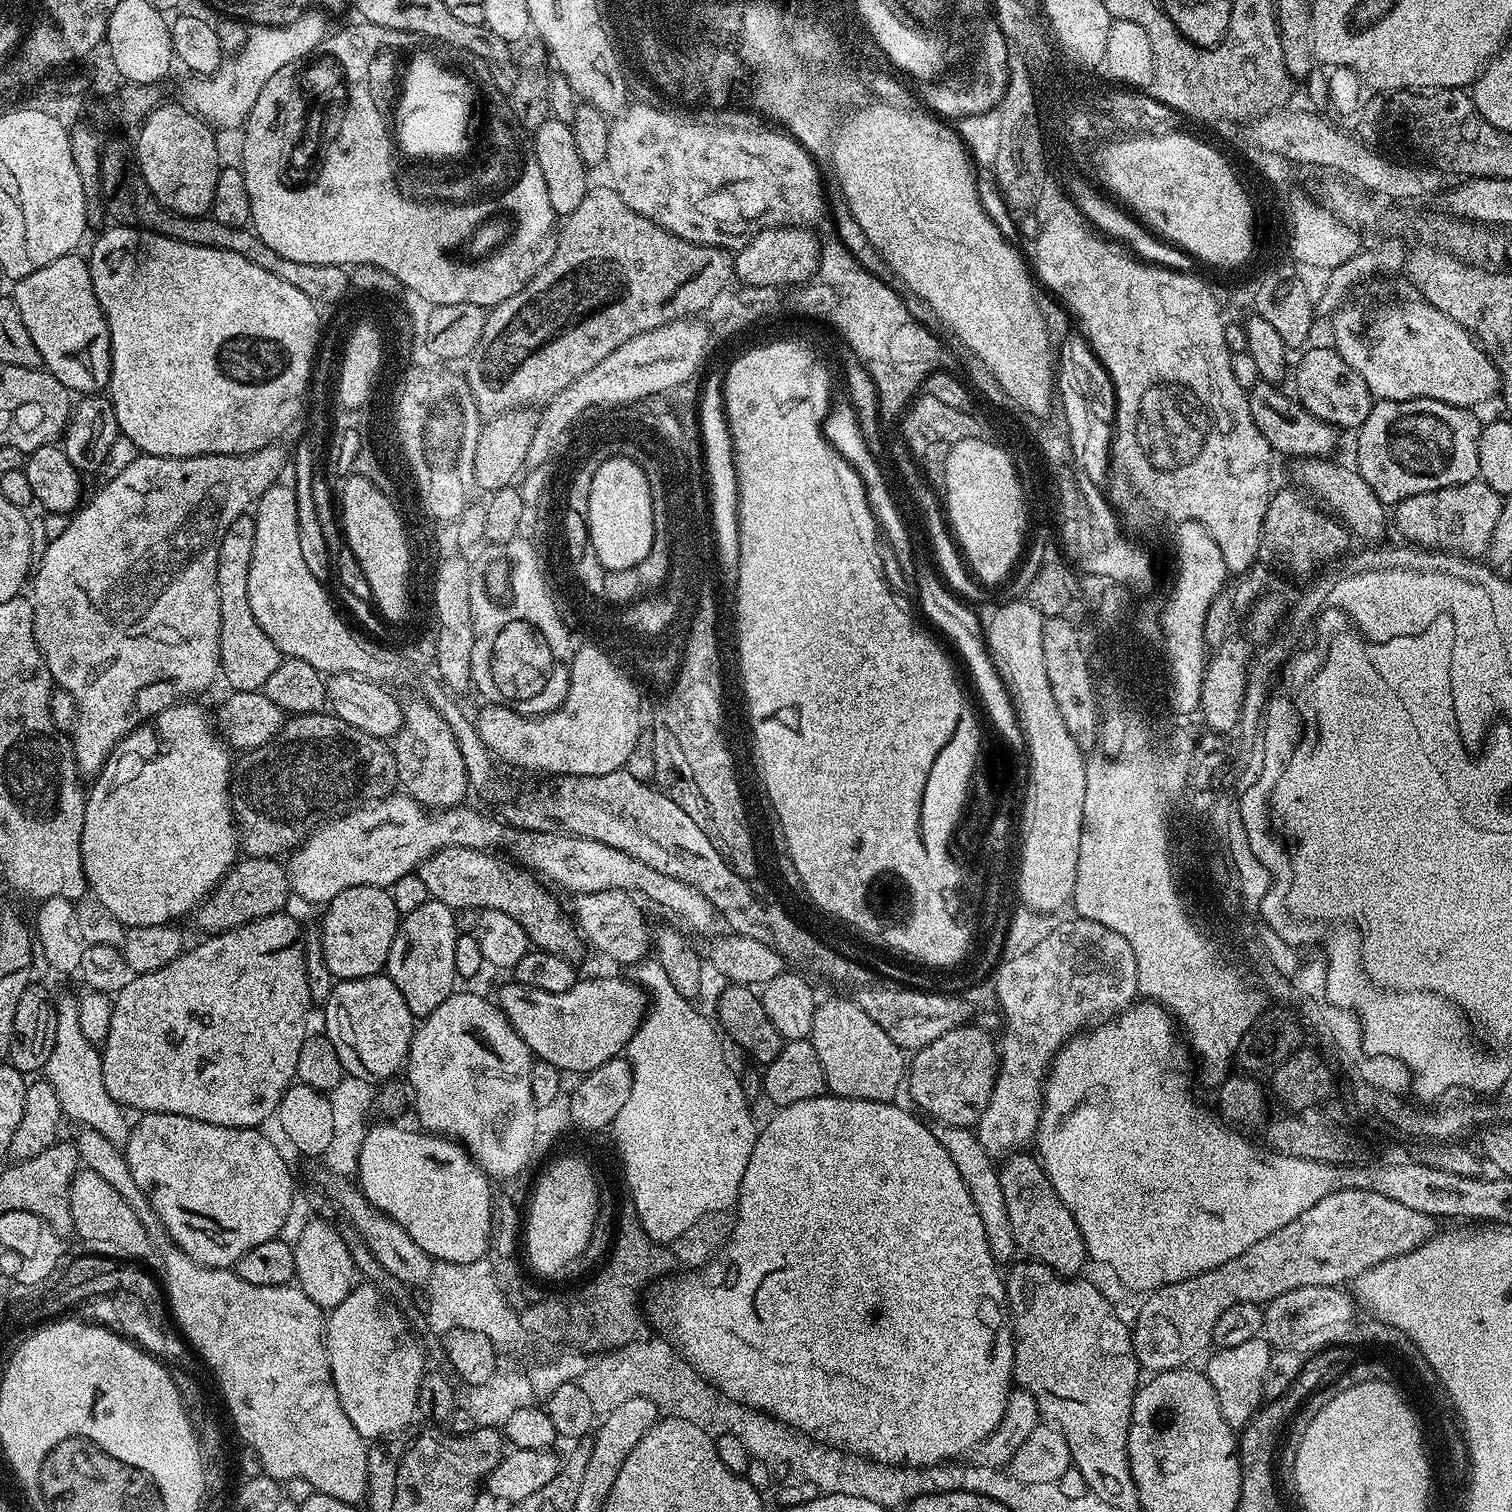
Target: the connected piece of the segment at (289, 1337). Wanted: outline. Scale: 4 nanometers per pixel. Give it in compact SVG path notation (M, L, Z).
M81 1127L77 1132L80 1133L74 1137L74 1143L80 1155L81 1165L87 1171L98 1174L98 1178L106 1178L106 1182L110 1182L110 1186L114 1186L114 1190L118 1190L118 1194L122 1194L122 1198L126 1201L126 1206L130 1206L130 1210L134 1210L134 1215L138 1217L138 1222L142 1222L146 1234L152 1239L153 1249L159 1250L159 1248L168 1247L161 1254L160 1260L164 1263L162 1287L166 1293L166 1304L170 1309L170 1316L173 1316L171 1319L174 1321L177 1329L185 1331L192 1336L192 1340L199 1344L201 1352L204 1352L204 1356L211 1360L212 1367L216 1369L216 1372L220 1373L220 1380L223 1380L224 1390L227 1392L228 1400L232 1403L232 1411L235 1413L236 1420L239 1421L240 1428L243 1429L242 1436L247 1437L253 1445L256 1445L256 1451L261 1456L263 1475L270 1476L277 1482L286 1482L290 1478L306 1478L306 1482L310 1482L310 1486L314 1486L319 1495L338 1498L347 1504L359 1505L368 1495L368 1451L370 1448L364 1437L358 1434L358 1430L354 1430L354 1422L350 1422L350 1418L346 1418L346 1410L342 1410L342 1402L338 1402L338 1390L334 1390L334 1382L330 1374L330 1362L328 1361L326 1346L324 1345L325 1309L319 1308L314 1301L306 1298L306 1294L299 1286L289 1286L286 1284L282 1286L254 1286L250 1282L243 1280L240 1276L237 1276L235 1271L226 1268L206 1268L204 1265L199 1264L197 1260L192 1260L180 1248L169 1246L168 1231L162 1226L162 1222L154 1208L150 1206L148 1195L141 1190L138 1182L134 1182L134 1174L130 1174L130 1166L126 1162L121 1147L107 1141L106 1138L102 1138L102 1134L98 1134L98 1130Z

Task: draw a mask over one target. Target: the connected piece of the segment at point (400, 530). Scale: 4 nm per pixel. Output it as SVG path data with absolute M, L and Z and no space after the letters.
M367 476L351 479L348 489L340 492L338 508L342 513L342 536L354 550L356 561L372 591L371 603L388 620L402 621L405 613L404 578L410 571L408 564L408 536L404 533L402 512L392 512L387 501L375 490L375 483Z

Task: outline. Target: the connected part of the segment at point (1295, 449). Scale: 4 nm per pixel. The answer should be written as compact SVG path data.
M1257 382L1252 388L1247 389L1254 426L1258 426L1262 438L1266 438L1273 453L1280 455L1281 452L1284 456L1296 456L1295 458L1331 457L1331 452L1336 448L1337 429L1314 418L1314 414L1306 411L1295 398L1289 399L1288 416L1284 416L1284 396L1280 390L1277 385L1267 382Z

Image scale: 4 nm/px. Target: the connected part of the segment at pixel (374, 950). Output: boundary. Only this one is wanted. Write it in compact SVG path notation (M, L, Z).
M350 886L346 890L342 890L342 894L329 900L323 912L324 921L318 926L318 933L322 954L325 955L326 966L329 967L332 977L341 981L381 975L385 971L390 946L394 942L394 934L402 919L400 911L394 906L391 891L378 886Z

